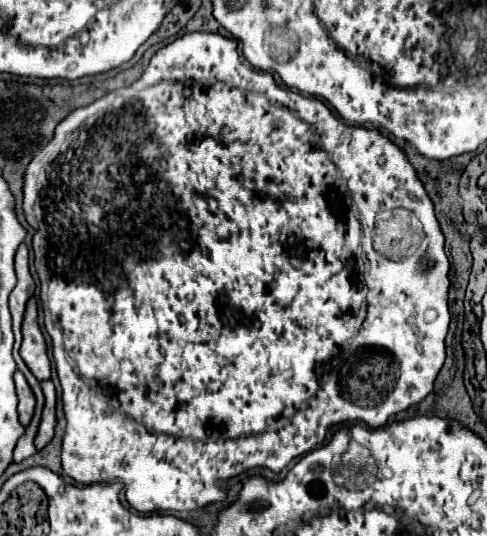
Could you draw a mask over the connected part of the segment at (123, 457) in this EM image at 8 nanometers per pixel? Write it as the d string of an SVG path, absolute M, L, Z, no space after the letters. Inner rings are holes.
M186 33L162 47L136 83L72 111L56 127L54 139L28 165L24 179L24 215L28 221L36 219L34 211L38 217L38 229L34 229L32 237L34 263L40 282L48 283L48 307L52 311L51 317L49 310L44 310L44 327L54 343L54 359L68 419L62 445L64 473L86 485L120 481L126 491L126 501L140 513L190 511L206 503L222 501L224 485L234 475L254 467L268 467L278 473L294 457L322 443L330 427L352 421L382 427L392 415L420 403L432 391L434 379L444 365L444 339L450 325L450 263L444 253L444 235L436 221L434 205L416 177L414 167L402 149L378 129L350 127L334 117L322 101L278 87L272 73L258 71L240 57L238 41L232 37L220 33ZM144 125L152 129L152 135L144 135ZM66 354L76 363L76 369L70 369Z

